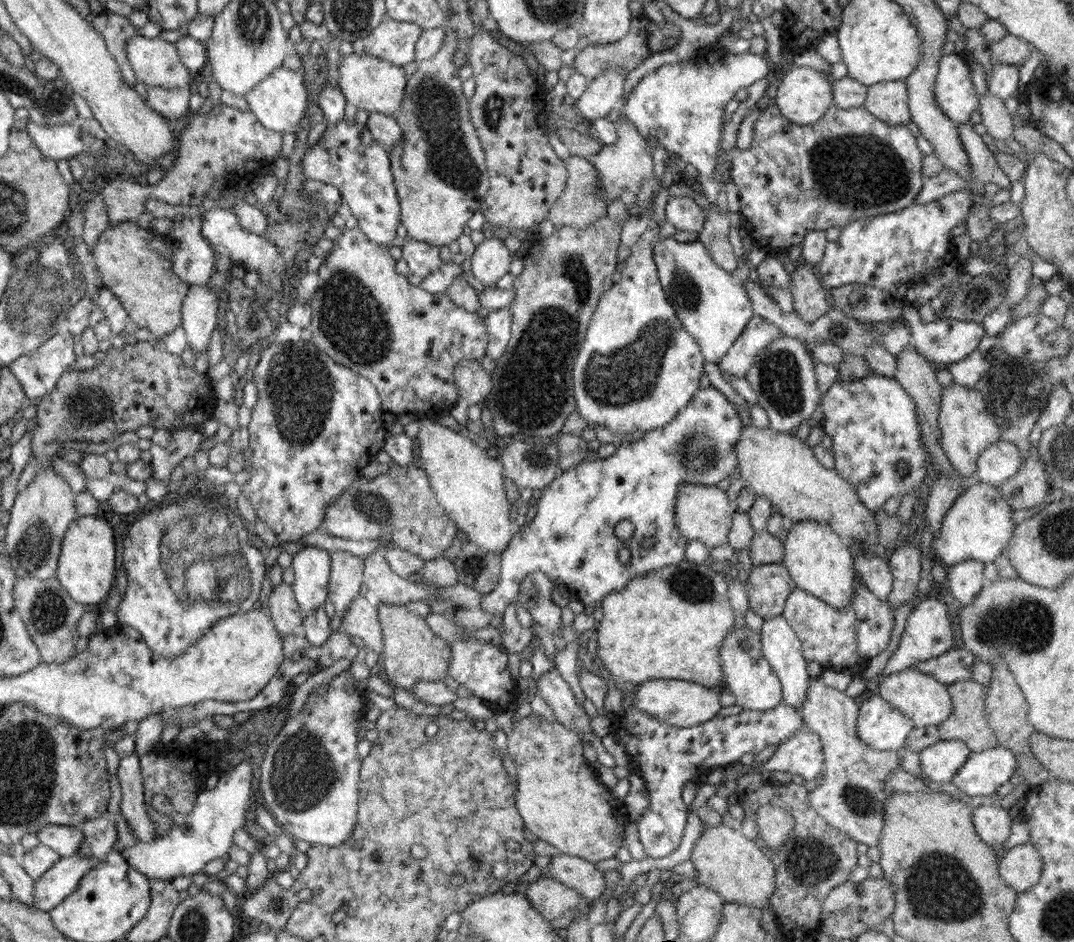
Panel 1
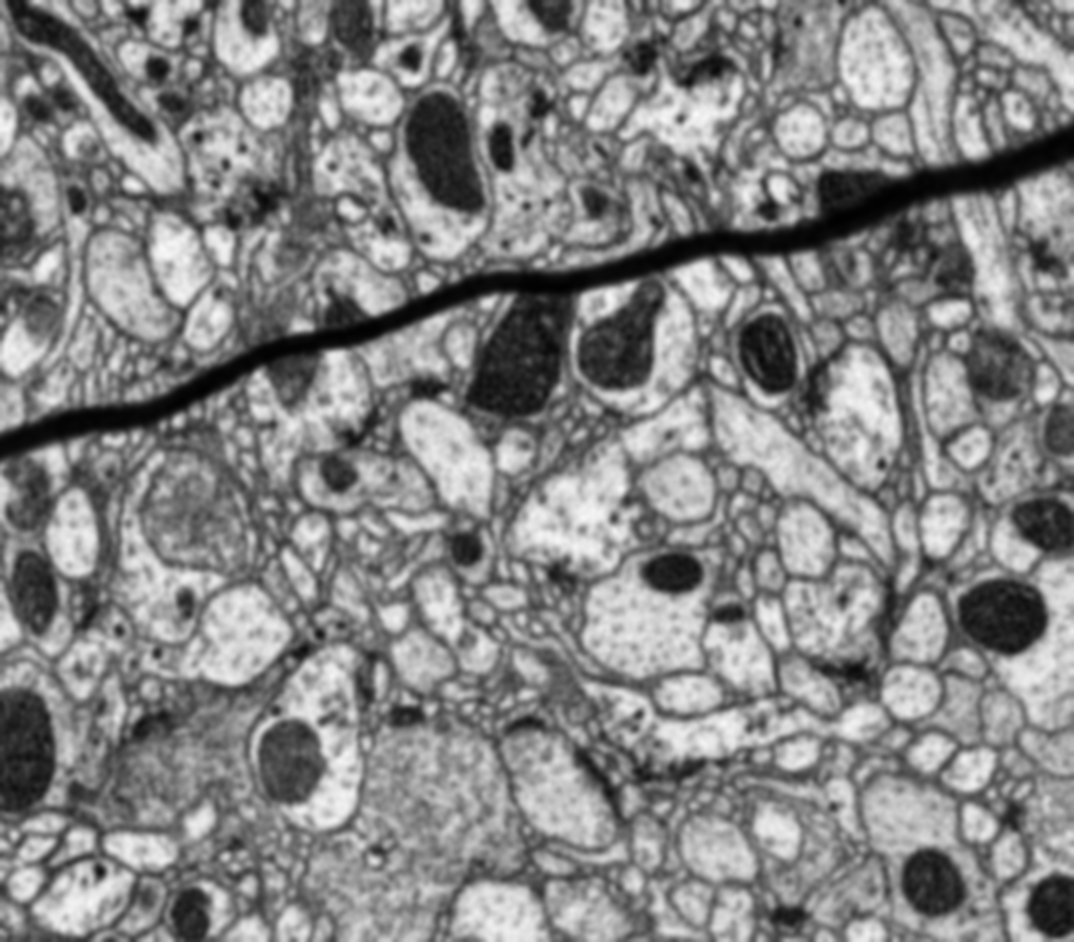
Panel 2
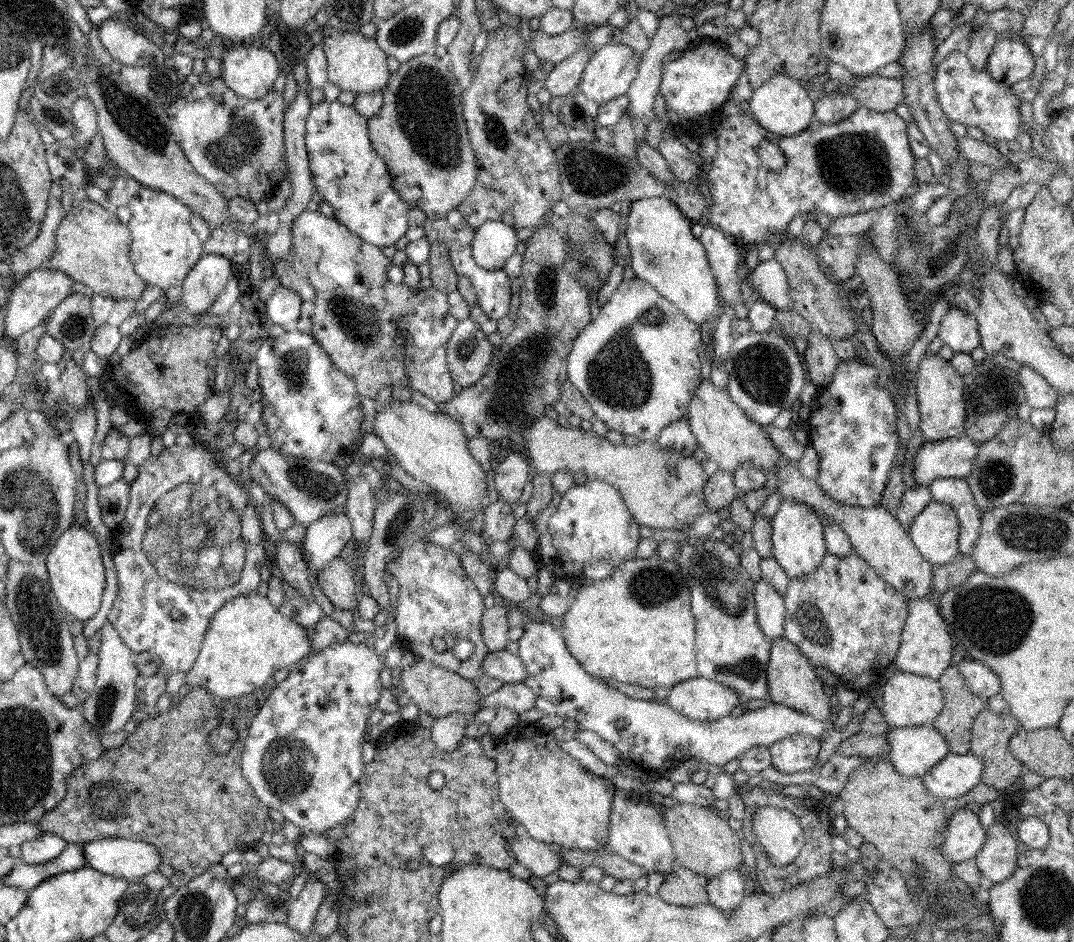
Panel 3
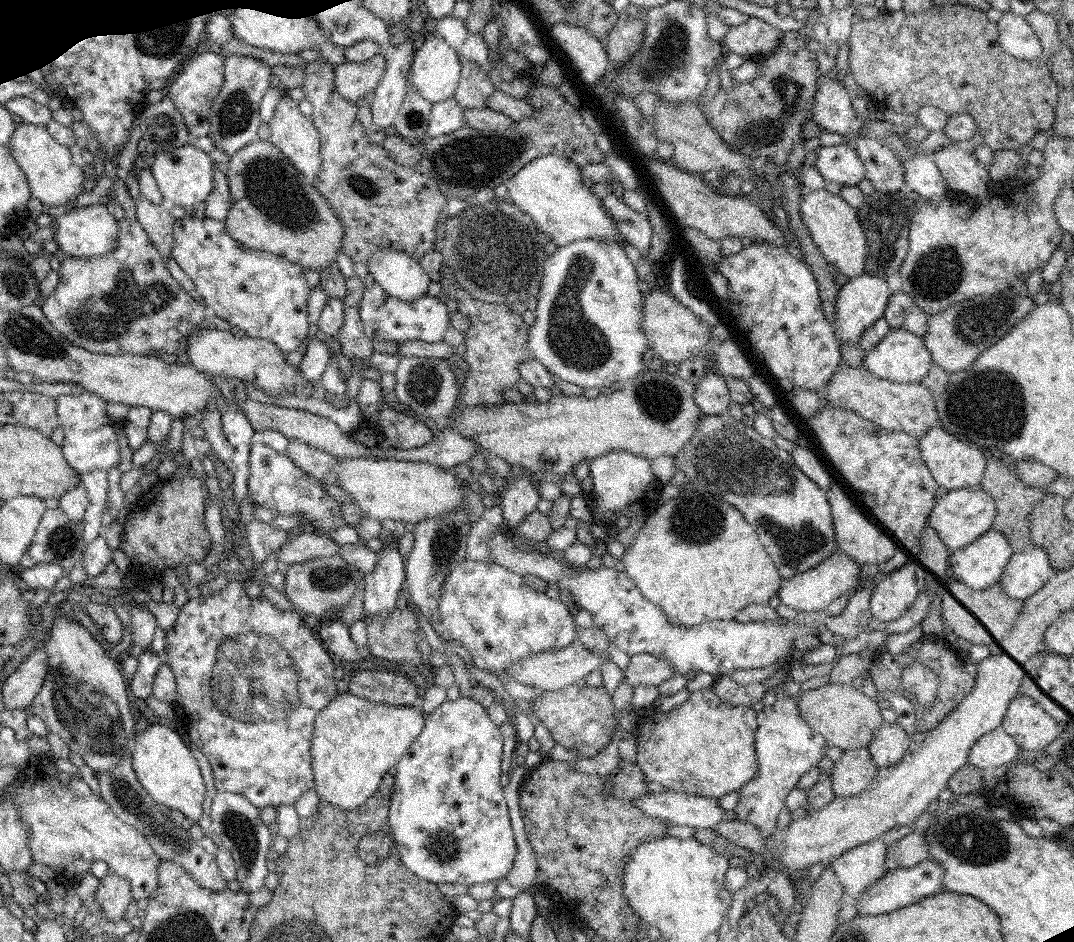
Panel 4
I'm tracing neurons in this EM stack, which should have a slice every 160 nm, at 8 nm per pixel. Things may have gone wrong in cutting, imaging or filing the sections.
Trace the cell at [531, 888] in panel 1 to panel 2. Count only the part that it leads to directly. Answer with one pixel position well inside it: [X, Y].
[580, 908]

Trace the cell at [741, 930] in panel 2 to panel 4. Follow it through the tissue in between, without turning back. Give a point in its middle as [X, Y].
[891, 744]

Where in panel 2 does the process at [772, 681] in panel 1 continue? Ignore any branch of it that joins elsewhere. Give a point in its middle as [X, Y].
[736, 649]

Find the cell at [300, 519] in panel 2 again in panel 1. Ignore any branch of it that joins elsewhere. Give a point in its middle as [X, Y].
[311, 566]

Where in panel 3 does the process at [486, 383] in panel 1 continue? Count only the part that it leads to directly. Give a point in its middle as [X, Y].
[468, 351]

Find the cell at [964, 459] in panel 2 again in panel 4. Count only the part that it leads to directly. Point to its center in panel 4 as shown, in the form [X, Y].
[861, 303]

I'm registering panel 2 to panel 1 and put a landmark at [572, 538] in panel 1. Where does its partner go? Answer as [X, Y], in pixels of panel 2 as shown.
[569, 525]

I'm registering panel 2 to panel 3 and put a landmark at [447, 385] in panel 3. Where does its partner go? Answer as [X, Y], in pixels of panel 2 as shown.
[441, 364]

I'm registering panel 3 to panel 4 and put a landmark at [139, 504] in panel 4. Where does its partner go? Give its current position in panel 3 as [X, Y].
[162, 325]

